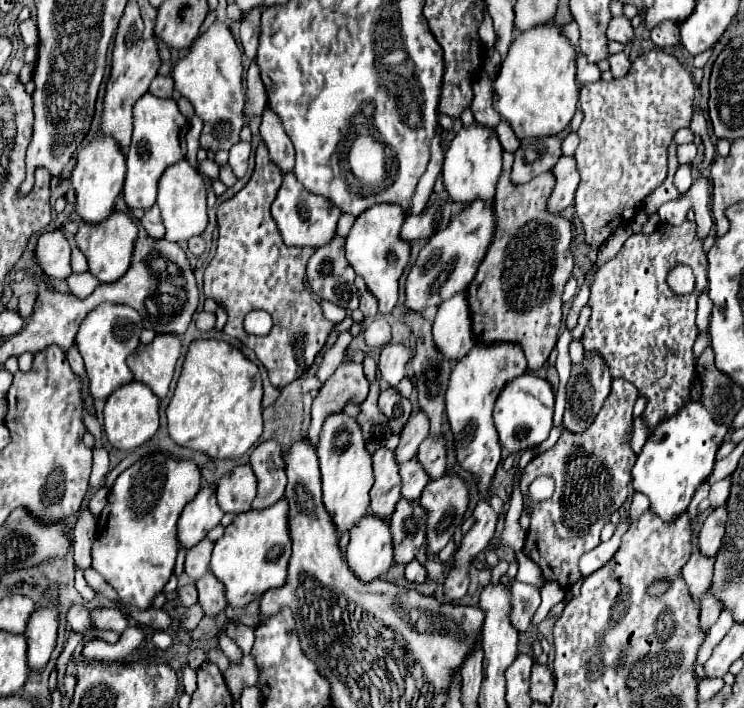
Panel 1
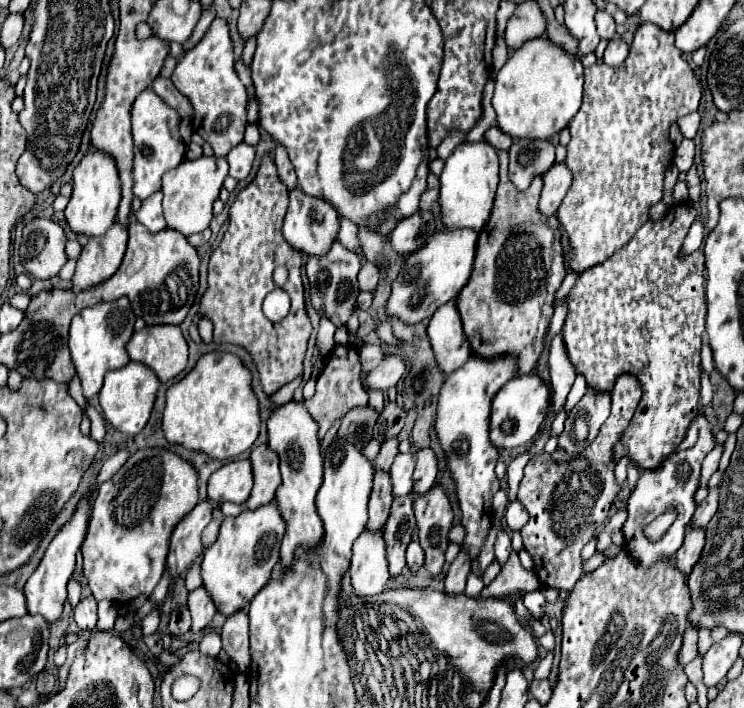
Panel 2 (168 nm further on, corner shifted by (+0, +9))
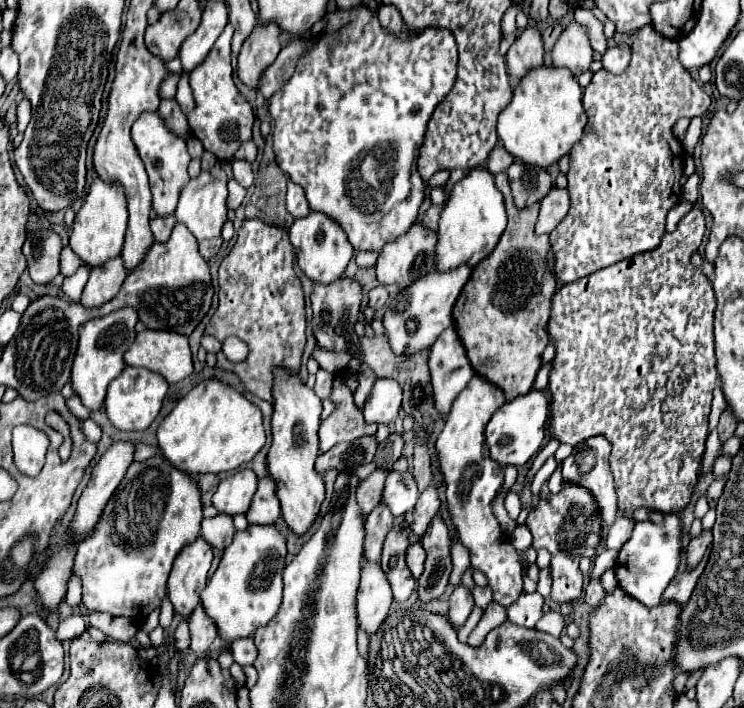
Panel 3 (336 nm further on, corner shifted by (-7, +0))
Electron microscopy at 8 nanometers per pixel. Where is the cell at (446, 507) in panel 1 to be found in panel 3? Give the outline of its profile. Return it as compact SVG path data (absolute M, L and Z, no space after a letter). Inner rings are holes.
M440 515L434 517L434 523L430 523L420 543L428 557L426 557L424 573L418 579L418 595L420 601L426 603L440 597L446 591L450 579L450 567L452 567L450 531Z

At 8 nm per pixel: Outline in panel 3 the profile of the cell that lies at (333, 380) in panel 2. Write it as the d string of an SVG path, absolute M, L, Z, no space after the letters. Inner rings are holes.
M340 371L332 383L330 401L336 409L320 427L320 451L328 451L336 443L354 441L364 435L374 435L378 425L366 423L362 409L354 403L354 393L346 383L346 371Z

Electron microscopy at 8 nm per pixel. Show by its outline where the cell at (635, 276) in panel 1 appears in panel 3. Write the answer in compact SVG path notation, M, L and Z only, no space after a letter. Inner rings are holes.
M694 205L692 211L688 211L680 219L676 231L664 233L662 243L654 251L634 255L634 259L624 259L622 263L614 263L602 271L596 271L594 275L588 275L574 283L562 285L556 291L554 301L552 301L552 315L546 325L550 337L556 341L556 357L554 357L554 367L550 371L550 387L548 387L552 393L550 435L568 445L576 445L594 435L604 435L610 441L610 445L612 445L610 471L614 475L618 507L622 511L628 511L628 509L634 511L638 507L646 507L646 509L654 509L660 513L678 513L688 505L694 485L698 481L700 461L704 455L704 443L708 437L708 415L710 415L710 405L712 405L712 389L718 381L716 357L714 357L714 335L712 335L712 321L714 321L714 309L716 309L712 281L700 269L694 269L688 263L690 255L696 249L700 249L704 231L706 231L706 227L704 227L702 209L698 205Z

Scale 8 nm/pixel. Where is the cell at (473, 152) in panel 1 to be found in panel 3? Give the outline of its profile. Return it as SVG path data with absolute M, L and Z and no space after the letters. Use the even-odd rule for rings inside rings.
M476 167L468 171L450 191L448 201L440 213L440 231L438 231L438 247L436 247L436 265L438 269L454 269L462 263L478 265L484 257L488 257L502 231L506 229L506 209L502 193L494 183L494 175L484 167Z

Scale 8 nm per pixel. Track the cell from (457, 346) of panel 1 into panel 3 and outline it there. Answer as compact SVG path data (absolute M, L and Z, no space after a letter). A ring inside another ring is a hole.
M454 325L442 331L442 335L432 345L428 365L432 373L436 407L442 415L446 415L456 395L468 385L474 375L474 369L466 359L466 349L462 347Z

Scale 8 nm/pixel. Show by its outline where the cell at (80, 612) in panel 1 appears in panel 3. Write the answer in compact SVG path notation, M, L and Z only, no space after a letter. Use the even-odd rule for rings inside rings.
M90 613L88 615L88 621L92 627L100 629L106 633L106 637L110 641L120 641L120 643L128 643L134 633L136 633L136 623L132 623L130 619L126 617L114 617L110 613Z

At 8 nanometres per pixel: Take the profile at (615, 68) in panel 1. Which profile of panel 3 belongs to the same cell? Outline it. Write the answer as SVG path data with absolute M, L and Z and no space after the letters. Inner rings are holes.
M610 47L604 55L602 55L602 63L604 69L610 73L622 73L628 63L630 63L630 51L624 47Z

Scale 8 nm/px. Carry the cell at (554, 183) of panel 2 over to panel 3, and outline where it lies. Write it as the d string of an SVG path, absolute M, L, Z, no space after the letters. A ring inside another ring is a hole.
M552 187L552 191L542 199L540 217L536 223L536 235L550 233L568 213L570 209L570 195L562 187Z

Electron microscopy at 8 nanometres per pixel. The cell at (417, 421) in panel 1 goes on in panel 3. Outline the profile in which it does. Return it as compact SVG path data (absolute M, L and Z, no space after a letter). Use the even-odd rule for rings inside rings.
M376 469L370 477L366 477L358 487L358 503L362 509L362 515L368 515L382 499L384 483L386 483L386 469Z

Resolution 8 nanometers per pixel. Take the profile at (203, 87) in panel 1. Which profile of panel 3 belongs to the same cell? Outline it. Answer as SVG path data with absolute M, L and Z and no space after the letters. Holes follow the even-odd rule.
M228 23L220 33L220 37L216 39L214 47L210 49L208 57L190 73L190 87L196 101L196 109L188 117L192 135L200 139L204 149L214 153L220 161L230 161L238 151L238 147L252 139L252 127L254 127L252 105L240 93L232 77L232 65L230 65L232 33L234 29Z

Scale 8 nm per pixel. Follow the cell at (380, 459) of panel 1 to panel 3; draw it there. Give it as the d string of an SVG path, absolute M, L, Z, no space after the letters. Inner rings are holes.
M380 501L378 507L366 517L366 539L364 539L364 557L368 561L378 561L382 553L382 543L392 527L392 513L390 509Z

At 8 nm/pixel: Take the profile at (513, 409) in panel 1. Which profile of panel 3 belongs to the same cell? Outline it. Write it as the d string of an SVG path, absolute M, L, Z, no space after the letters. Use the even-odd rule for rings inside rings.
M530 391L522 397L516 397L512 401L506 401L488 421L486 425L486 443L490 447L490 457L494 461L498 461L500 465L524 465L528 459L532 459L542 443L544 443L544 435L546 435L546 423L548 423L548 413L550 413L550 405L548 399L542 391Z

